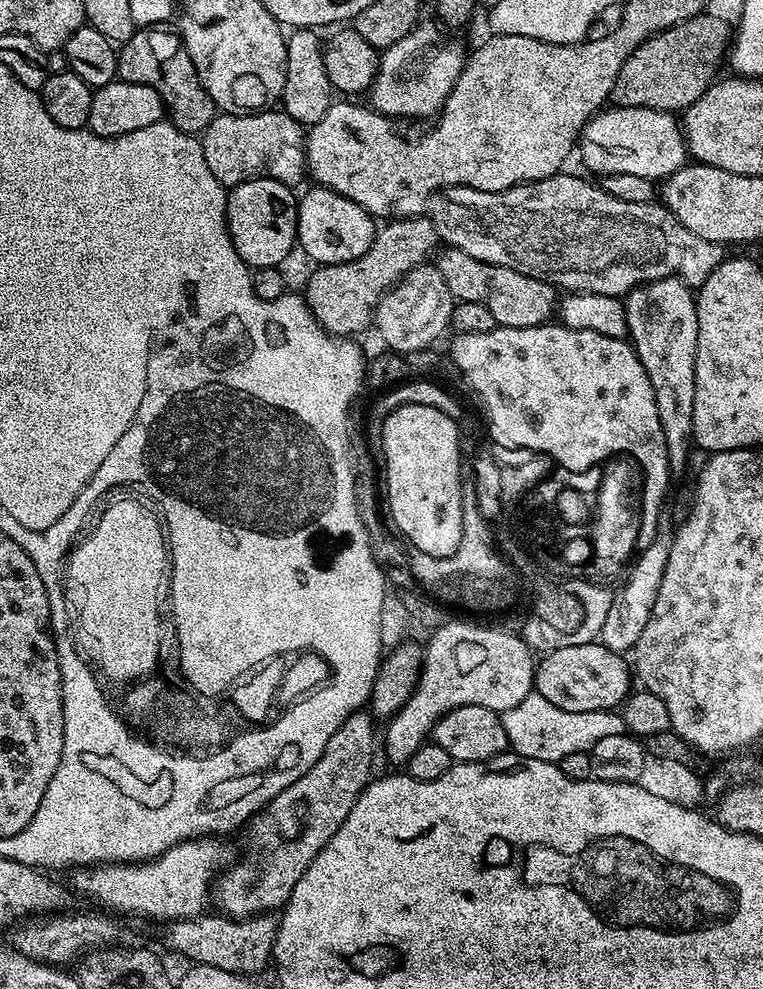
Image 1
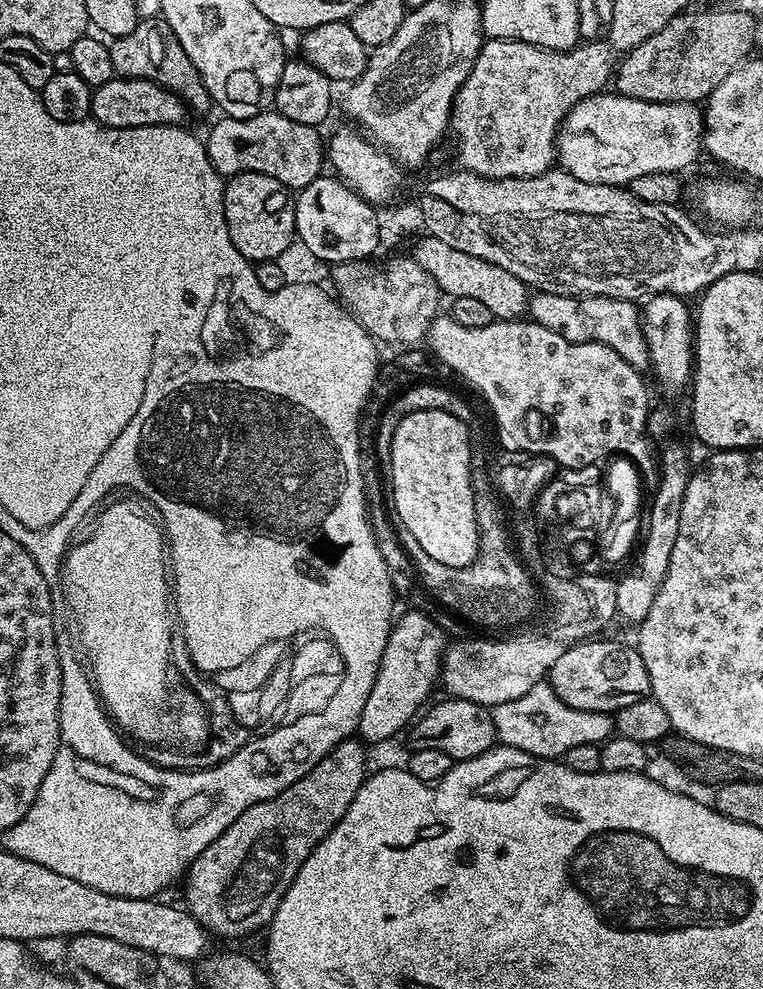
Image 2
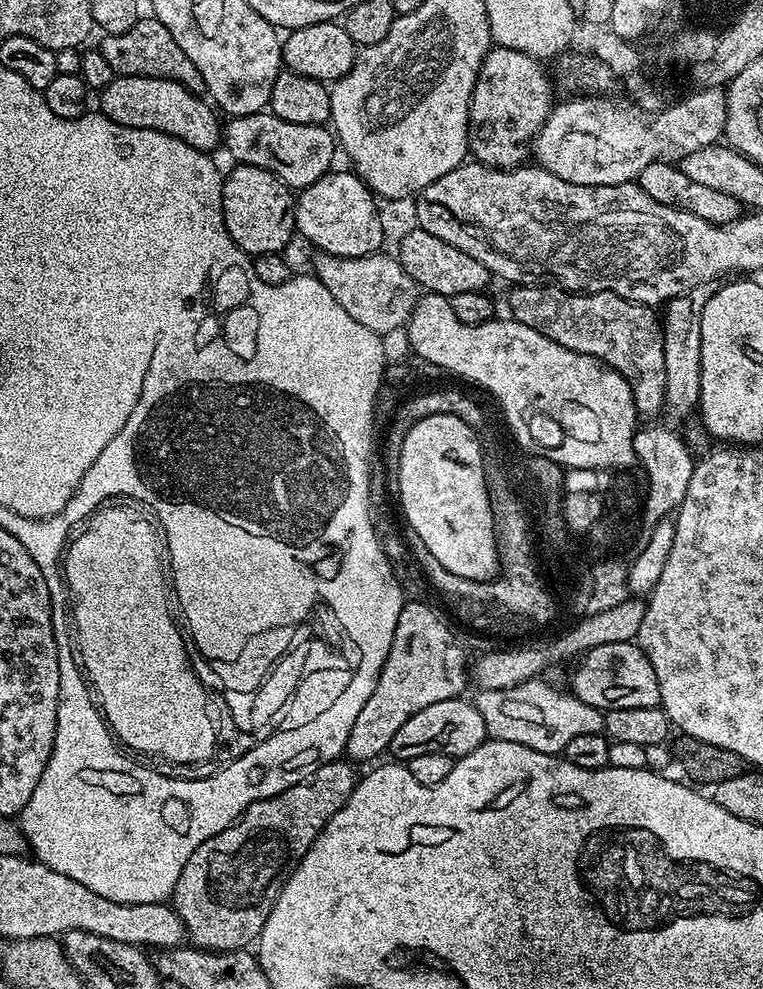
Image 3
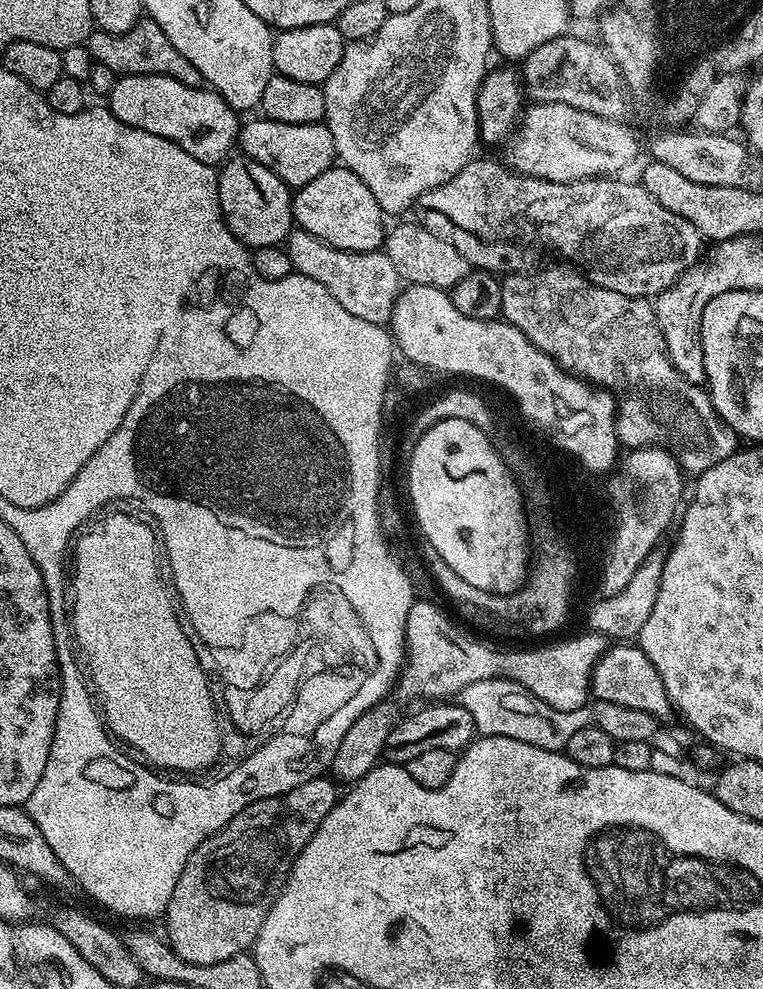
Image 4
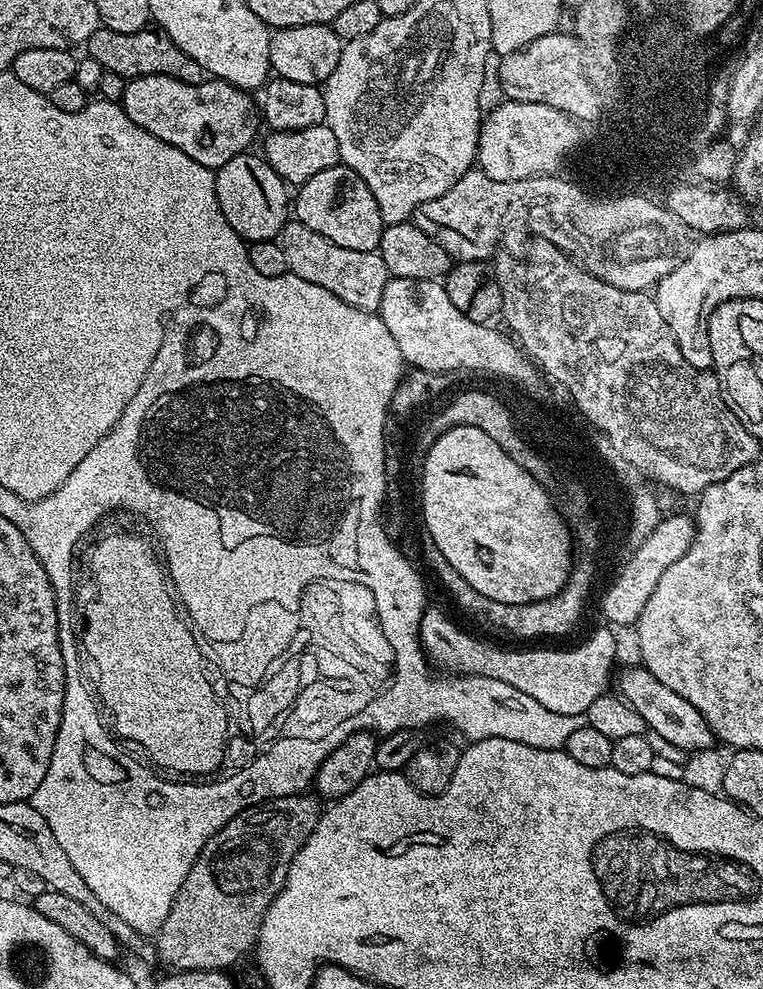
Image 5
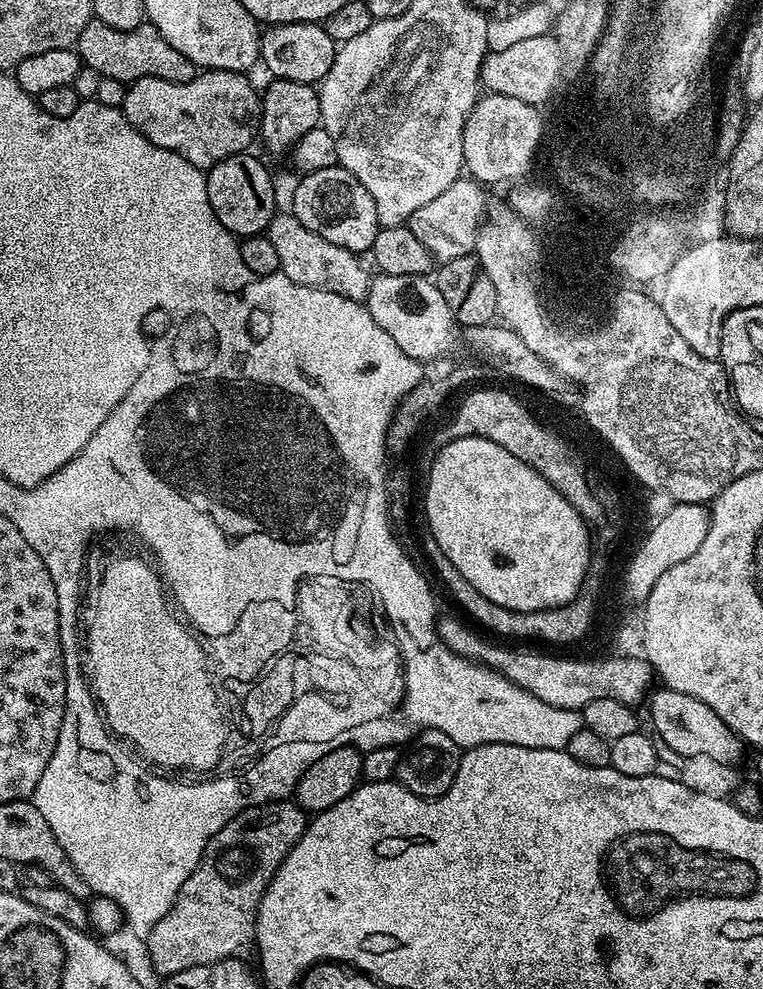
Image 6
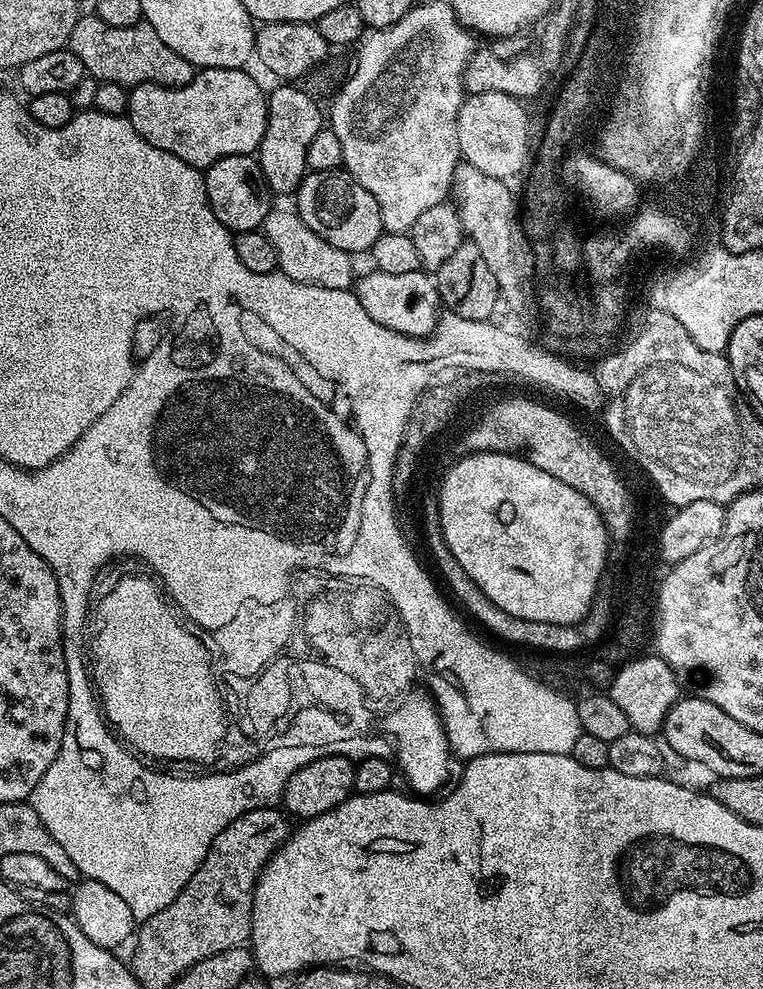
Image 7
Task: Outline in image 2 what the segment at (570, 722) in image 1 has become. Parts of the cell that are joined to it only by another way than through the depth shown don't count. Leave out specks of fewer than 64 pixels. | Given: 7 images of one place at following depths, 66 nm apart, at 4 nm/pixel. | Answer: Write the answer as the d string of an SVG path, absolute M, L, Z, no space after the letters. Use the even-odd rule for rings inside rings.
M547 682L535 684L522 698L491 705L496 739L505 748L517 748L531 756L560 758L572 746L587 743L601 745L614 732L614 720L609 713L574 710L554 694Z

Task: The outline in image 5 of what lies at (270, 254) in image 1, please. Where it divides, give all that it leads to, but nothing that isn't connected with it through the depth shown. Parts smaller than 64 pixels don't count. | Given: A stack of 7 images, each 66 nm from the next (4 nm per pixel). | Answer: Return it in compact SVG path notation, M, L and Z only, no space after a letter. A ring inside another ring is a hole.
M251 151L242 152L215 169L218 206L226 222L245 242L276 240L282 226L290 219L290 188L267 160L252 155Z

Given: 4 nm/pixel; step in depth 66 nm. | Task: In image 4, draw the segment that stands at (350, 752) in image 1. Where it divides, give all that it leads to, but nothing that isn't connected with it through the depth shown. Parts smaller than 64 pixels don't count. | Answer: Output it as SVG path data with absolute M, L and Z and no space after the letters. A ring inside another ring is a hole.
M327 775L316 776L283 796L248 804L221 832L215 832L190 854L182 878L170 894L166 913L166 939L178 958L210 966L251 949L266 914L270 914L270 906L284 889L292 863L302 854L306 842L314 838L322 818L336 805L335 787Z

